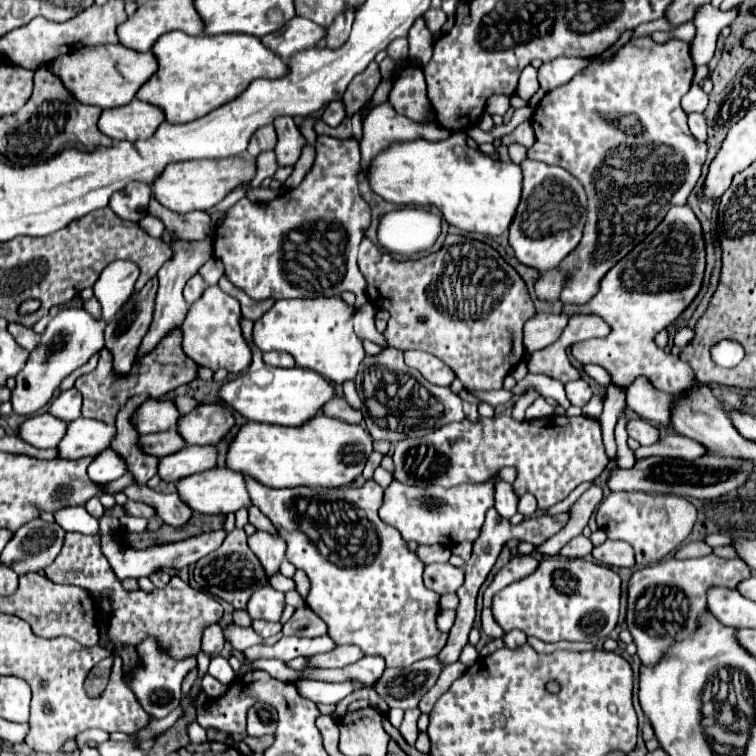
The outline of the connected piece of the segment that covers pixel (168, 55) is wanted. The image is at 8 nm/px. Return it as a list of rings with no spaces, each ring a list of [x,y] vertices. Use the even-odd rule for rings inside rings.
[[[169,32],[157,40],[153,52],[159,60],[159,70],[149,82],[141,86],[137,98],[159,106],[165,112],[167,122],[173,124],[197,120],[211,110],[235,100],[251,80],[281,78],[269,74],[289,72],[289,66],[251,34],[189,36],[183,32]]]

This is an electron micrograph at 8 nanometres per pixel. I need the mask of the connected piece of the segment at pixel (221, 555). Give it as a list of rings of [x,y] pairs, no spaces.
[[[235,528],[233,532],[227,534],[227,538],[223,540],[223,544],[217,550],[203,556],[195,564],[195,582],[199,584],[199,588],[203,592],[207,592],[211,596],[219,596],[221,600],[229,602],[233,608],[245,608],[247,598],[257,588],[267,586],[267,576],[265,576],[265,570],[263,570],[261,562],[257,560],[257,556],[247,546],[245,530]]]

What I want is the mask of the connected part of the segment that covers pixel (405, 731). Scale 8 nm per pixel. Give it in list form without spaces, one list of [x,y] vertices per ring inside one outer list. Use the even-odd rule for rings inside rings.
[[[415,708],[415,710],[407,710],[405,712],[405,718],[403,718],[403,724],[399,726],[399,732],[403,734],[403,738],[413,746],[417,736],[419,736],[419,728],[417,728],[417,720],[421,716],[421,710]]]

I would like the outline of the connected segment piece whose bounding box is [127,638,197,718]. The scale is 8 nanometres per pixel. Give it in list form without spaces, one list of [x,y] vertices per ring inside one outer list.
[[[147,638],[145,642],[141,642],[137,652],[141,656],[143,664],[131,672],[127,684],[147,714],[151,714],[155,718],[165,718],[173,708],[177,708],[181,704],[181,682],[189,670],[197,668],[197,660],[195,658],[175,660],[175,658],[167,656],[159,650],[159,646],[153,638]]]

